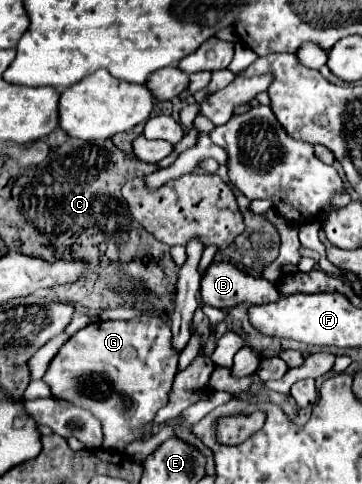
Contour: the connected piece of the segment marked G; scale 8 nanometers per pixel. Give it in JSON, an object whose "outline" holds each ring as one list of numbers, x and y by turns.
{"outline":[[135,317,131,321,95,321,75,333,63,349,59,349,51,369,47,369,43,381,51,387,57,399,69,401,89,409,103,425,103,449,125,451,129,443,141,441,145,427,153,423,157,411,169,403,169,393,179,367,179,351,171,345,171,323,163,317]]}

